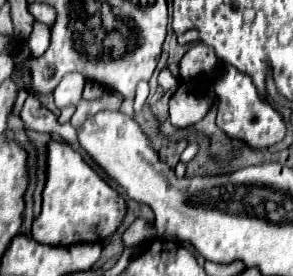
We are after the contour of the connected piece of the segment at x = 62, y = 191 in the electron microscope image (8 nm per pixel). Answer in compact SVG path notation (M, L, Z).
M49 142L47 184L43 190L41 214L33 222L33 238L43 246L71 246L83 242L103 242L123 224L127 204L83 158L61 142Z

